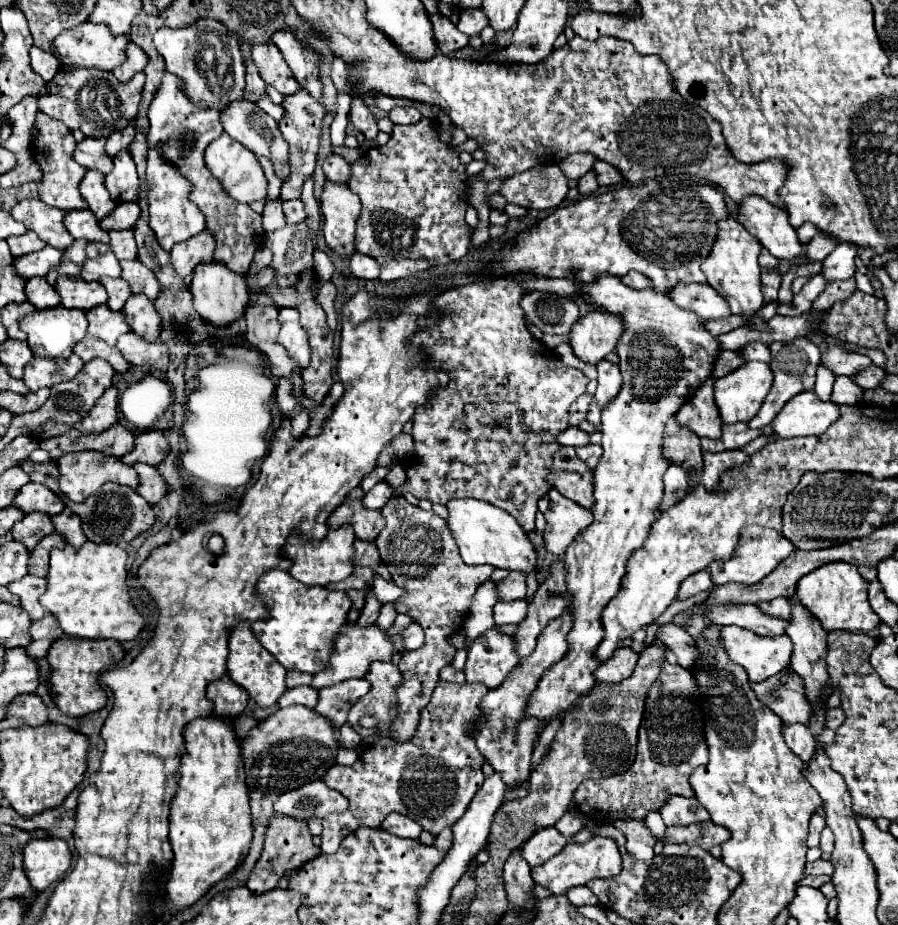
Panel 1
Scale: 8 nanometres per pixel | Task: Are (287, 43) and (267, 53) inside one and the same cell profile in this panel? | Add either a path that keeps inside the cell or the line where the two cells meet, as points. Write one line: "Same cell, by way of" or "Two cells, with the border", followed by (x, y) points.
Two cells, with the border (272, 43), (278, 48), (278, 51), (281, 51), (282, 59), (285, 59), (286, 67), (290, 68), (294, 79), (298, 82), (299, 88)

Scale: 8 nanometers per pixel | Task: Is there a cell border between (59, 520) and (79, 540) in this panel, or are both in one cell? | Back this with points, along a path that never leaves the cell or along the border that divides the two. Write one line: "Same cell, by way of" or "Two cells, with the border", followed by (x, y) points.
Same cell, by way of (68, 531)

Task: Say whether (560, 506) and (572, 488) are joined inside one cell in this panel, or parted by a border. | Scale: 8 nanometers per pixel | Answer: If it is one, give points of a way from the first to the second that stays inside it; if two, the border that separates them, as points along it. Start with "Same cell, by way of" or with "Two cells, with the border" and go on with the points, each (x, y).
Two cells, with the border (552, 489), (557, 489), (563, 496), (570, 498), (579, 506), (591, 509)

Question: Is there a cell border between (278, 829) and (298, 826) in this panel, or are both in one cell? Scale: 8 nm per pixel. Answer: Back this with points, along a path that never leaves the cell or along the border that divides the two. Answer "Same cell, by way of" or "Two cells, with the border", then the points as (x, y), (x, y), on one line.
Same cell, by way of (288, 824)

